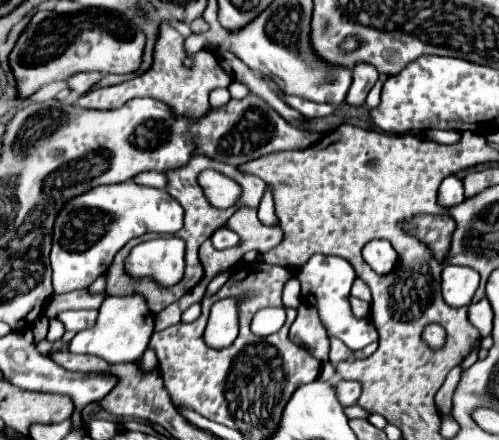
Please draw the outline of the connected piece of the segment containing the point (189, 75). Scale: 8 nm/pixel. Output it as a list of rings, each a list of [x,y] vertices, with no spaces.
[[[162,23],[158,29],[156,45],[154,45],[154,61],[148,71],[138,75],[136,79],[130,79],[126,83],[106,87],[106,89],[90,89],[84,97],[76,99],[72,105],[76,107],[86,107],[86,109],[116,109],[126,103],[126,97],[152,97],[168,107],[172,107],[176,117],[186,117],[192,121],[198,121],[198,117],[204,117],[210,109],[208,105],[208,95],[212,89],[218,87],[228,87],[232,83],[232,77],[222,69],[218,57],[212,51],[198,51],[194,55],[192,67],[184,67],[182,61],[186,59],[184,51],[184,37],[174,31],[168,23]]]

